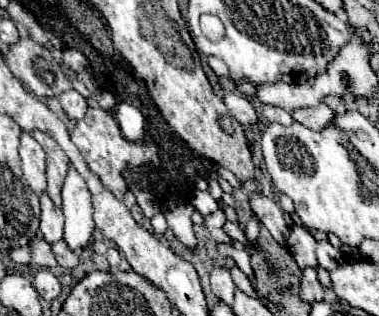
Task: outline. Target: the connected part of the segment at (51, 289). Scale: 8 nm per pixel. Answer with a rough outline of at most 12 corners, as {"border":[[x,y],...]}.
{"border":[[50,270],[34,274],[34,288],[44,300],[60,294],[60,282]]}

